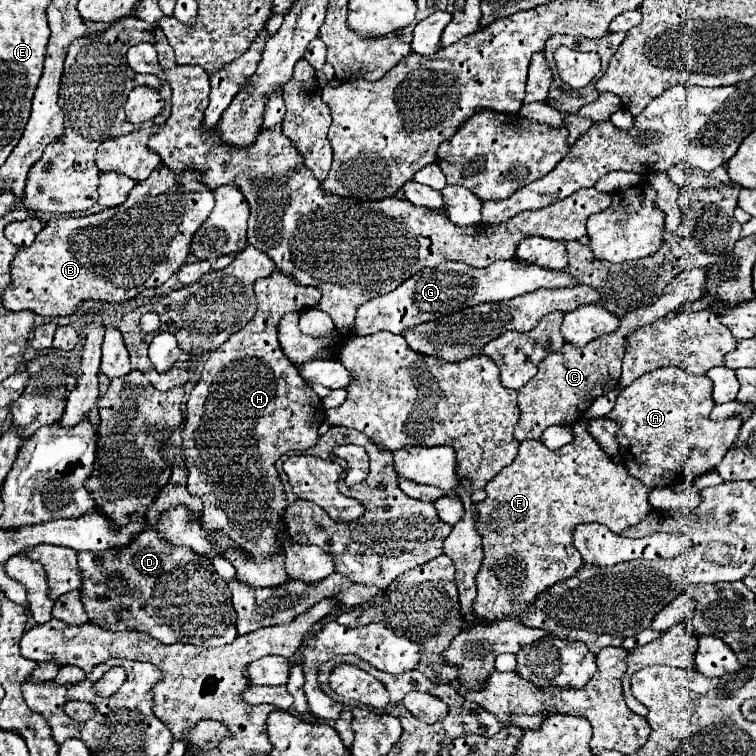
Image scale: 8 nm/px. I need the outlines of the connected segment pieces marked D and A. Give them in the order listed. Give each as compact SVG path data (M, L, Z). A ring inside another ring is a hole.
M143 531L125 549L79 553L79 567L85 573L81 587L81 601L91 623L103 629L123 631L139 629L159 639L165 645L193 643L193 645L227 645L235 641L235 615L231 615L231 591L217 575L213 563L189 547L173 547L161 541L155 533ZM109 575L121 575L129 585L137 587L137 599L123 599L105 587Z
M663 367L641 375L633 385L621 389L617 405L607 417L619 423L617 431L619 455L623 459L623 465L633 477L643 481L647 487L673 487L677 483L693 481L703 473L715 469L715 465L725 457L725 453L735 443L743 421L739 417L727 417L723 421L709 419L709 413L715 407L711 387L713 383L707 375L693 375L685 369Z

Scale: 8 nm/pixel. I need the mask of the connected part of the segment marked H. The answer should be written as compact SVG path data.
M281 271L271 273L267 279L257 279L253 289L257 295L255 317L241 331L233 333L219 349L211 351L201 379L189 395L187 421L181 431L183 461L189 471L187 489L191 495L201 497L203 501L201 521L205 529L223 531L253 555L253 559L245 559L245 555L237 555L235 551L225 553L225 559L229 559L237 569L237 579L249 583L251 587L279 587L285 585L287 573L283 563L285 557L283 551L277 549L275 535L283 525L283 509L287 507L287 499L283 483L277 481L275 461L287 451L305 451L315 447L319 439L317 427L325 421L325 411L321 399L301 379L297 365L291 363L281 351L277 325L285 313L303 313L317 307L321 293L317 287L301 287L301 283Z

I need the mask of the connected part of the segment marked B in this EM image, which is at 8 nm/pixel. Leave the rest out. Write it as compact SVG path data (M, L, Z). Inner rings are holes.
M163 163L141 183L137 183L127 201L121 203L119 207L111 207L111 209L103 209L95 215L85 215L85 217L55 217L55 219L49 219L47 227L43 227L37 235L37 239L29 245L29 247L19 247L13 261L11 261L11 283L7 287L7 291L3 293L3 305L11 311L33 311L37 315L47 315L47 317L55 317L55 315L69 315L73 311L79 309L79 303L81 301L87 301L87 299L93 299L93 301L109 301L109 303L123 303L127 299L133 299L135 295L139 295L141 291L149 289L149 287L159 287L163 285L173 273L179 271L179 267L187 261L189 257L189 249L191 249L191 241L193 241L193 235L195 231L203 225L203 221L211 215L215 207L215 195L209 187L205 187L203 183L203 175L197 173L197 171L179 171L179 173L171 173L169 167L165 167Z

